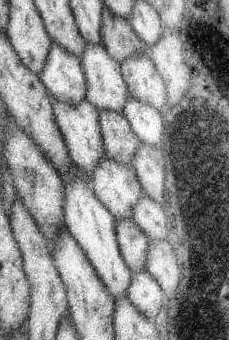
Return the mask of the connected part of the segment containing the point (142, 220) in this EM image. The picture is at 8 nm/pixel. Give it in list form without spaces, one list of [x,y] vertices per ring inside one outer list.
[[[144,190],[142,198],[134,207],[132,216],[136,224],[151,238],[155,240],[167,238],[169,230],[167,230],[167,214],[163,210],[163,204],[154,200]]]

